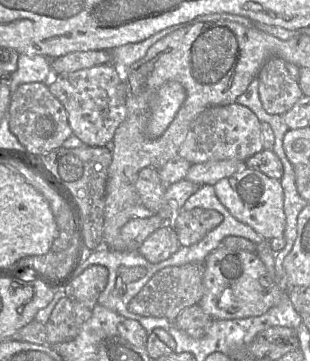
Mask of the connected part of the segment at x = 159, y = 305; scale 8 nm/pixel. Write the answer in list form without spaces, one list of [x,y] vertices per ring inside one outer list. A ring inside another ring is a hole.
[[[189,263],[169,266],[156,272],[140,292],[129,302],[128,310],[148,317],[165,317],[169,321],[191,305],[197,304],[203,295],[204,264]]]

